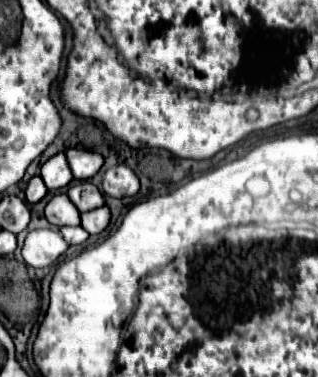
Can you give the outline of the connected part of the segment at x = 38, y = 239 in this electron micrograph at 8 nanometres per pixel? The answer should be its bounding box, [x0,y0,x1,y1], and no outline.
[23,230,69,268]

